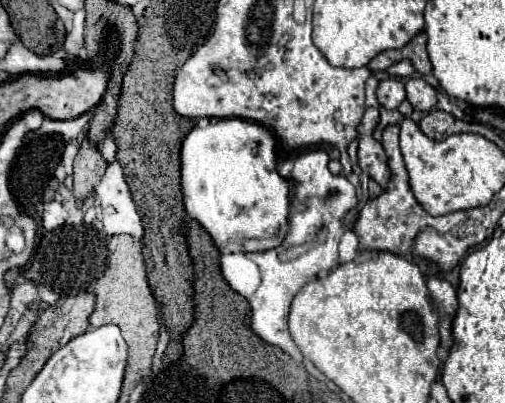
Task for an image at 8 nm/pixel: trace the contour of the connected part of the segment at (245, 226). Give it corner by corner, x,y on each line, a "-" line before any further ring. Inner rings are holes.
203,117
208,118
208,124
204,124
204,126
200,126
198,124
198,120
202,120
202,118
197,119
194,128
192,128
192,132
184,138
184,142
182,142
182,154
180,154
180,160
182,160
182,196
184,196
184,206
186,206
186,212
194,218
194,220
198,220
200,222
200,226
212,236
212,240
214,240
214,244
216,244
216,248
220,250
220,252
262,252
262,250
270,250
270,248
276,248
276,246
280,246
282,244
282,240
284,240
284,236
286,236
286,232
288,232
288,212
290,212
290,200
292,200
292,196
294,196
294,180
290,180
290,178
284,178
284,176
280,176
278,174
278,168
276,168
276,138
274,138
274,134
266,128
266,126
262,126
262,124
258,124
258,122
250,122
250,120
242,120
242,118
214,118
214,117

